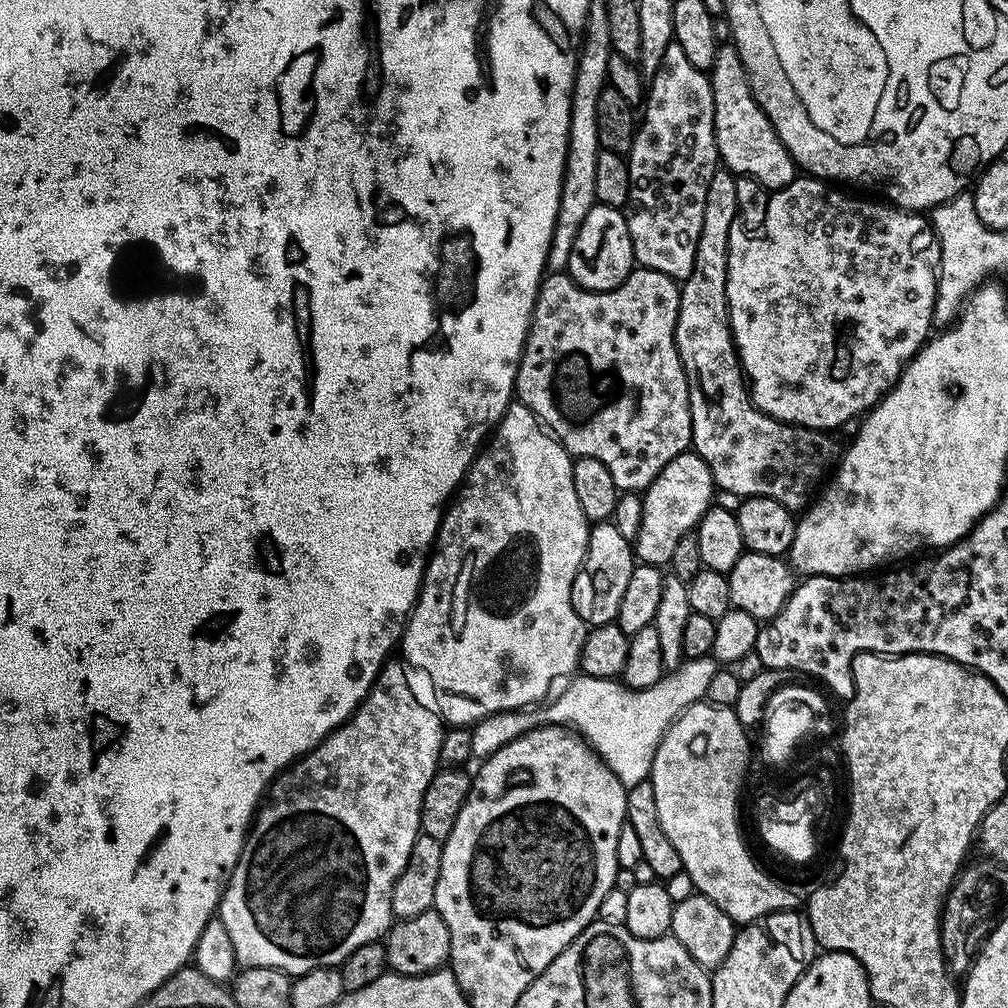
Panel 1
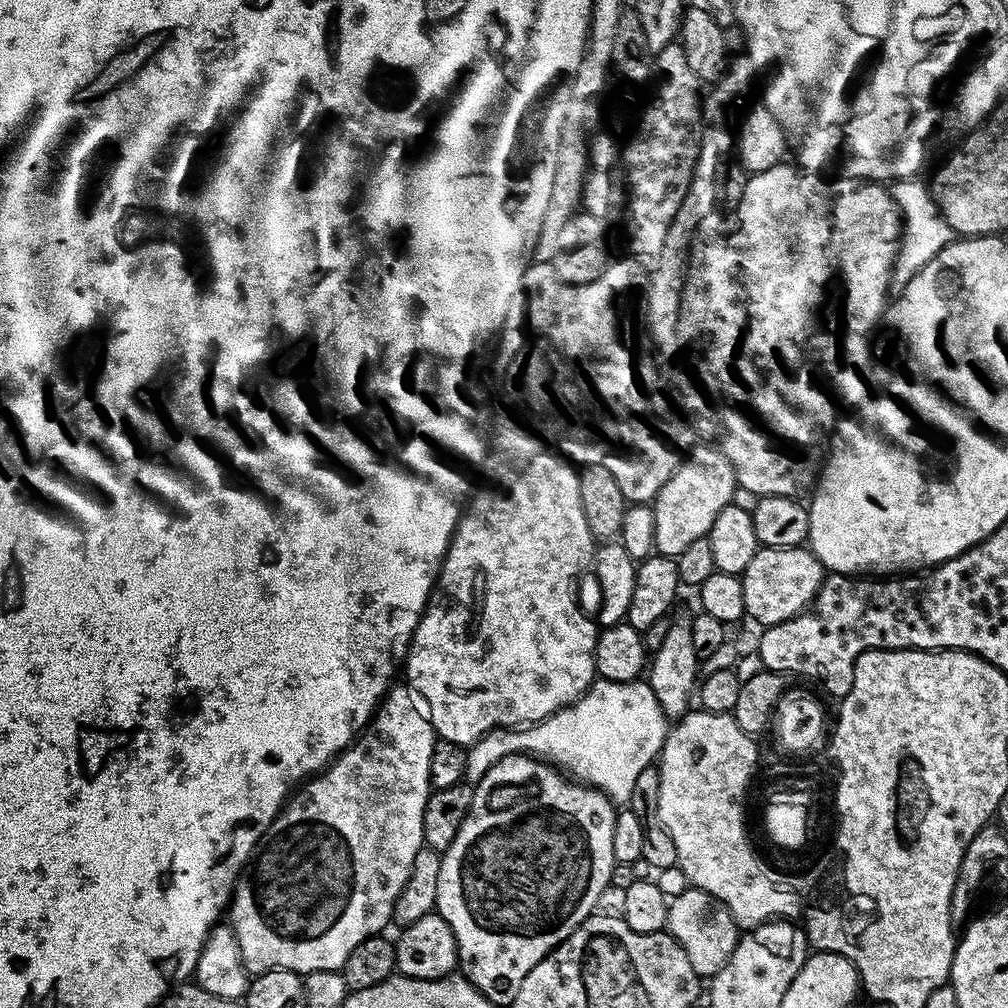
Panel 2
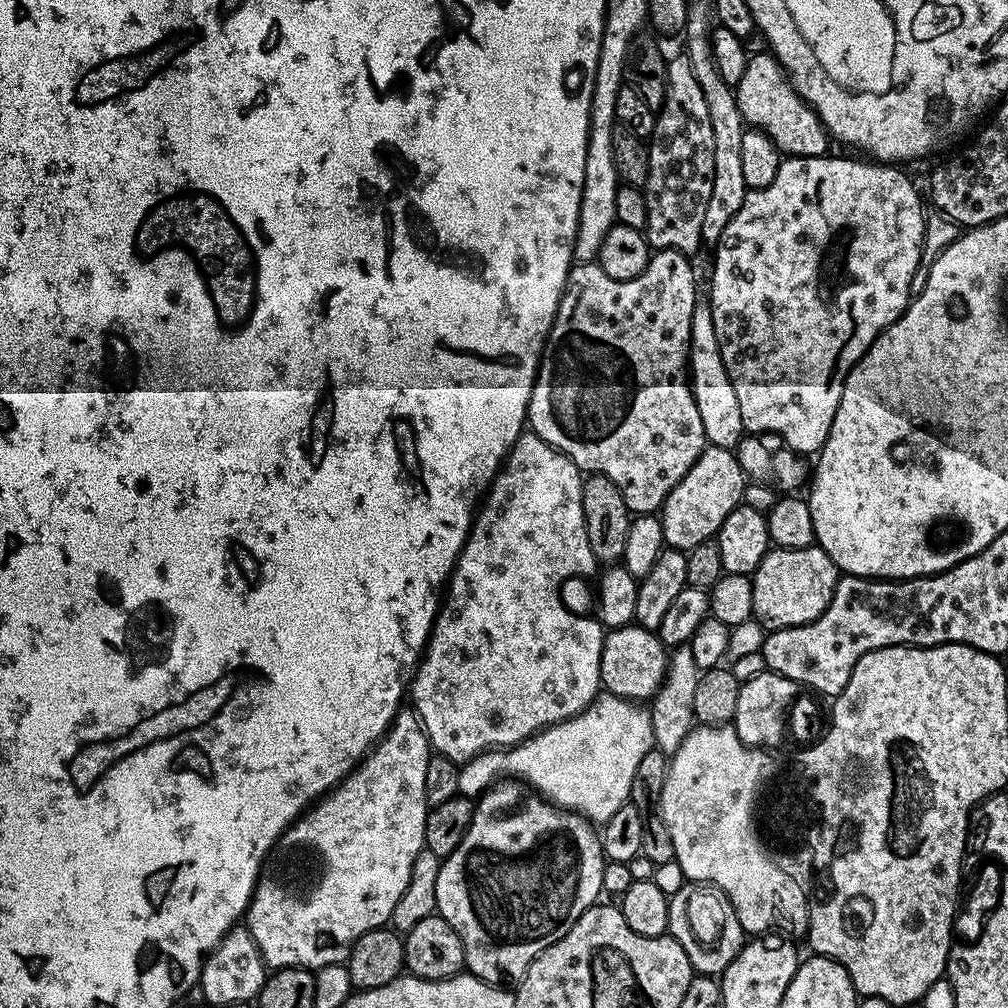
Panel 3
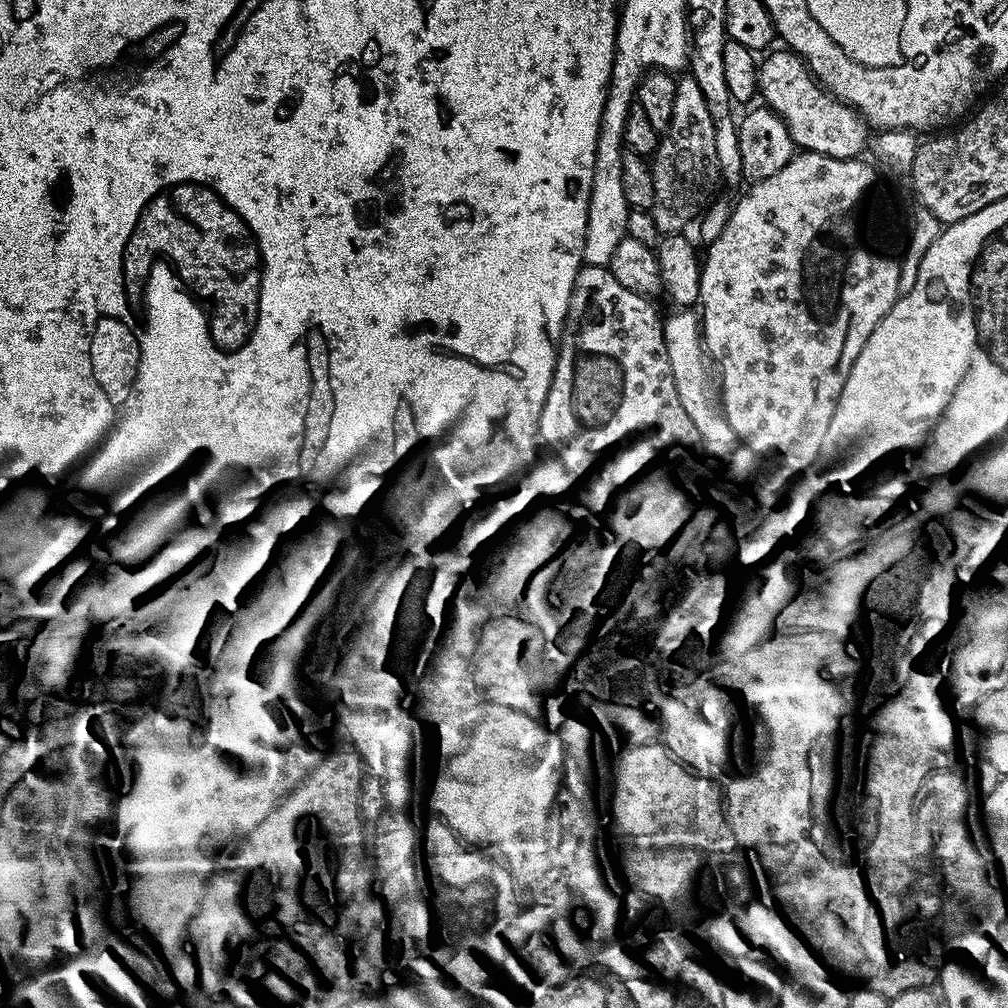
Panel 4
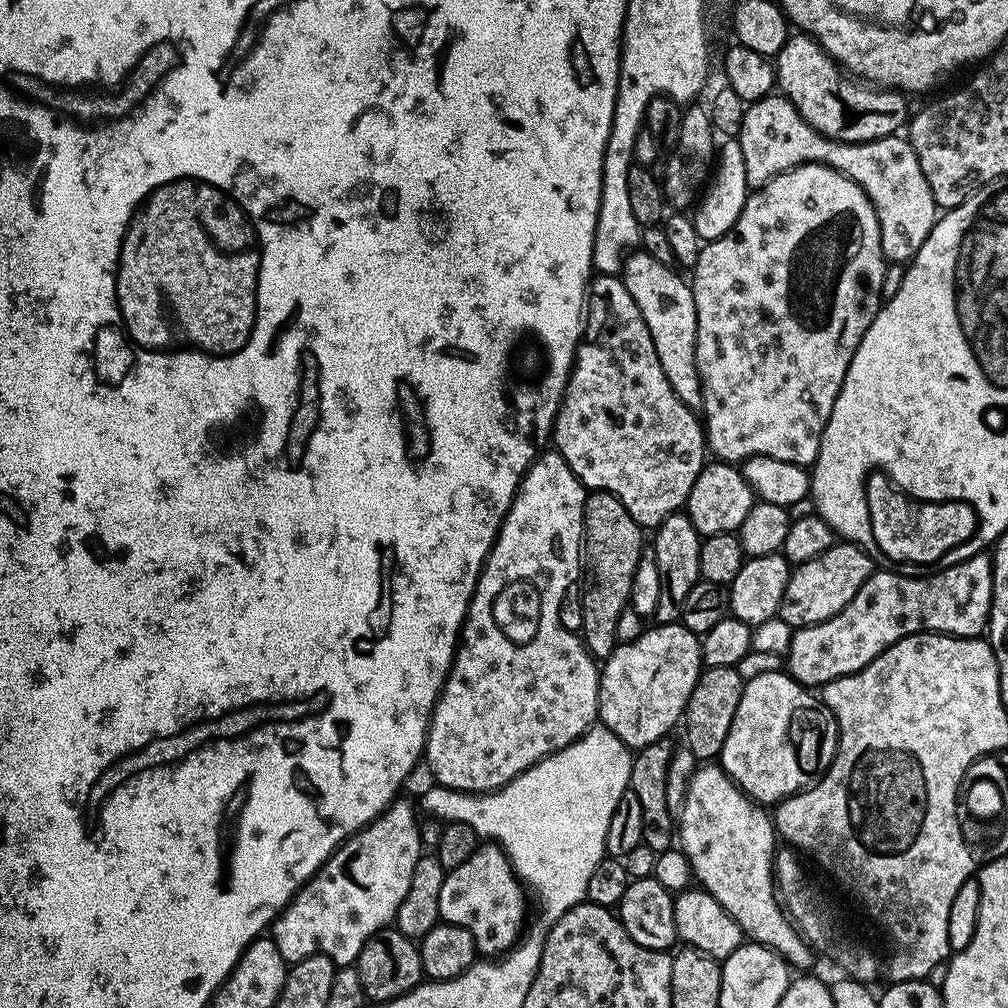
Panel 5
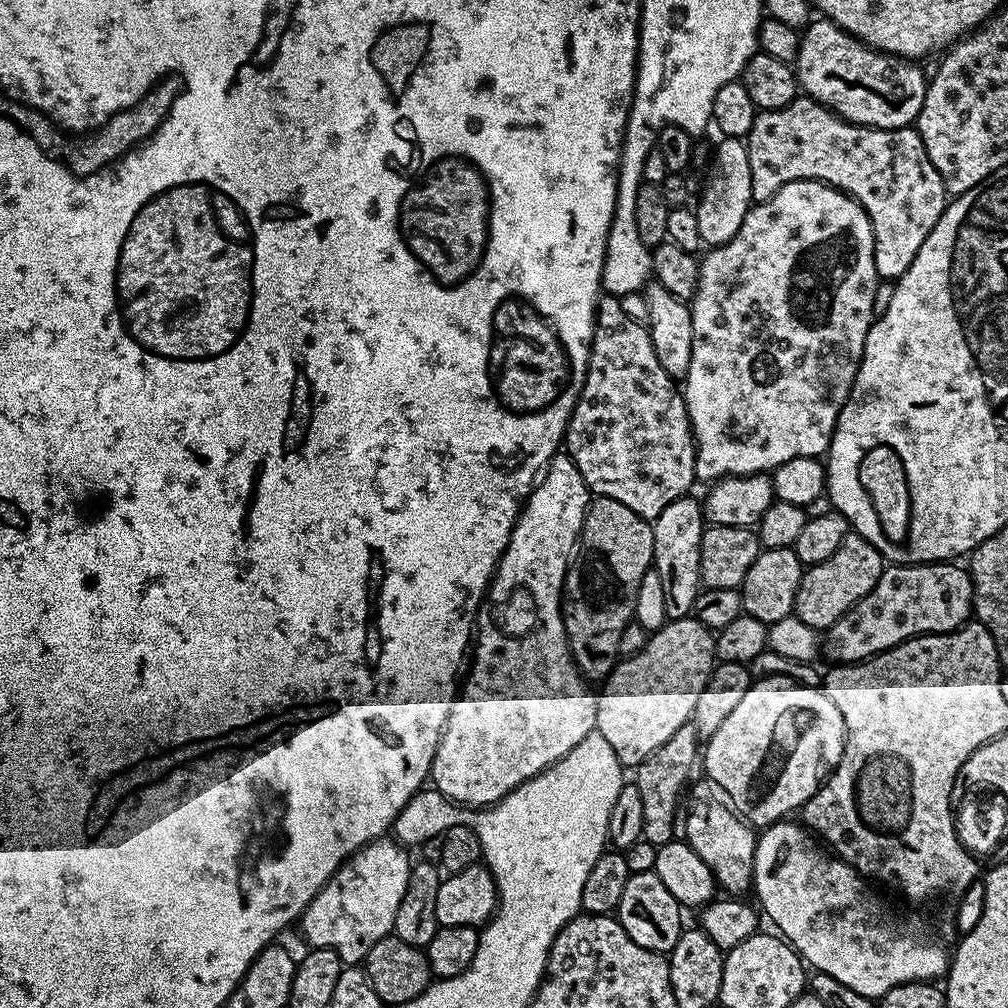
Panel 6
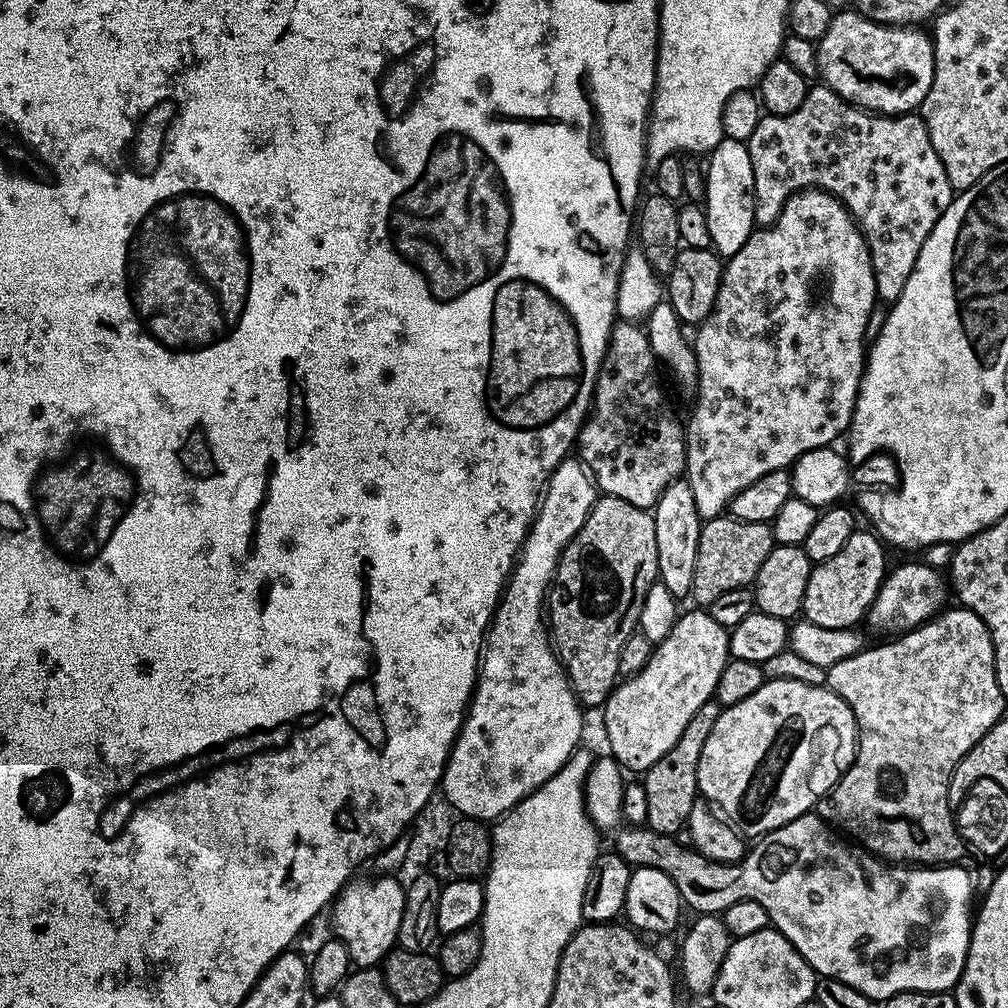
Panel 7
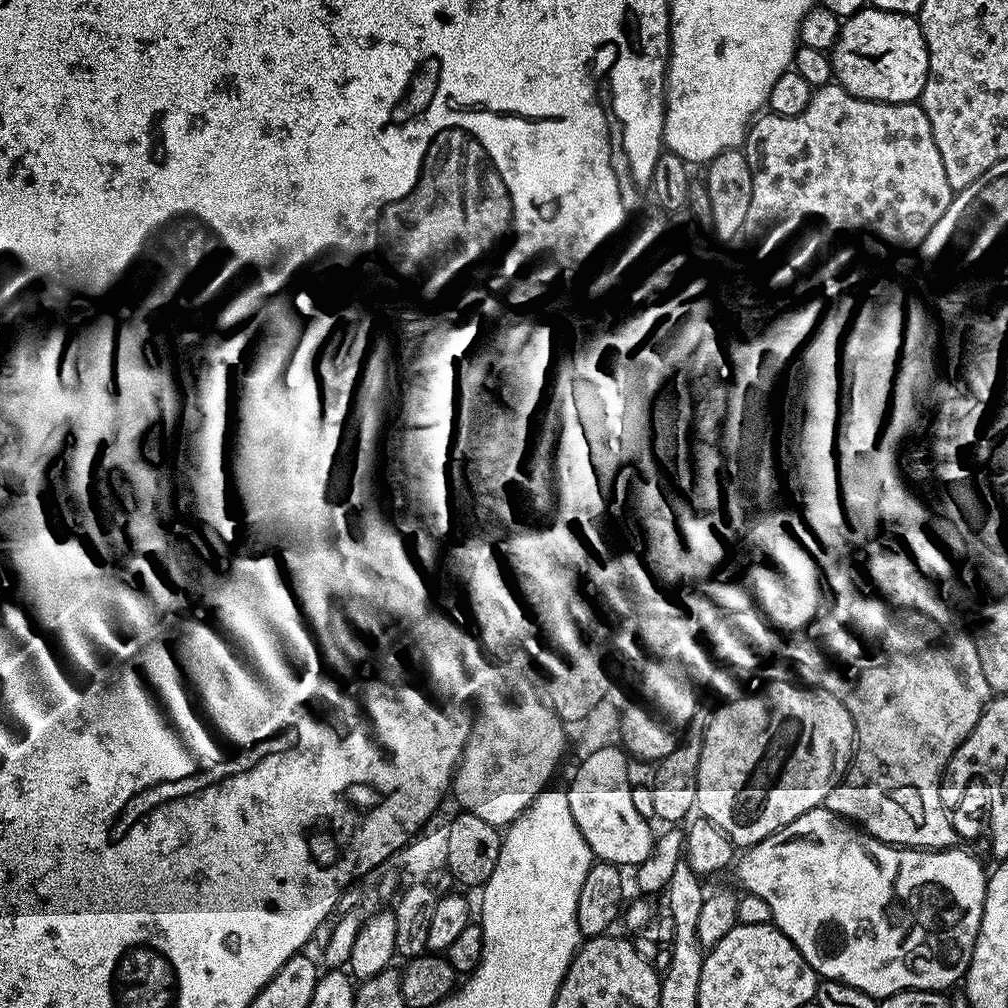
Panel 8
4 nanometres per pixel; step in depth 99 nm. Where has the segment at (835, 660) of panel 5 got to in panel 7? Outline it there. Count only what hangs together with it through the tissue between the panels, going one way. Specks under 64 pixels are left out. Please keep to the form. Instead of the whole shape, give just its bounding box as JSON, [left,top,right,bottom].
[866,563,950,634]

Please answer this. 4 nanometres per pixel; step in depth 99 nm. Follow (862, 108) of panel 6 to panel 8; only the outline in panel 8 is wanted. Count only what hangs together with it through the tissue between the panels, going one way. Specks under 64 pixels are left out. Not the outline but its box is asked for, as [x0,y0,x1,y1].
[830,6,928,104]

